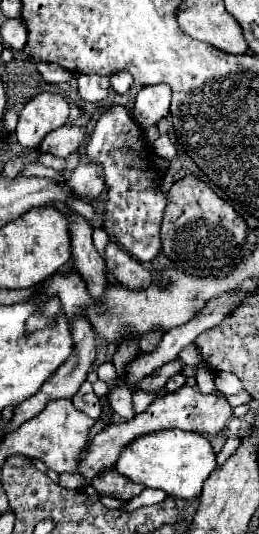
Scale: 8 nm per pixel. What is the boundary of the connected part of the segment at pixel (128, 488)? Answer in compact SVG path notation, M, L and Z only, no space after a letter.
M116 468L102 470L92 480L92 486L98 490L98 494L112 496L112 498L118 498L118 500L124 500L124 502L134 498L134 496L138 496L144 490L142 484L134 484L132 480L128 480L128 476L118 474Z

